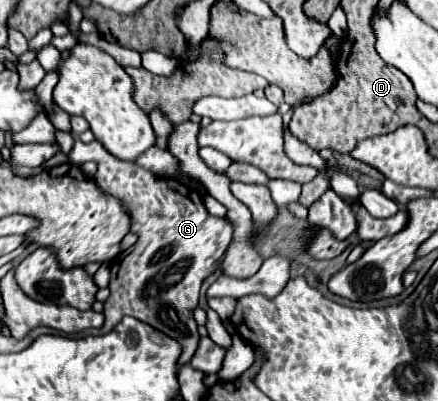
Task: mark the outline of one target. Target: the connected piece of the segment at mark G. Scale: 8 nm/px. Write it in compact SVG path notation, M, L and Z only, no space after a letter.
M76 138L72 150L68 152L68 160L72 164L80 164L80 160L94 160L98 164L98 172L96 172L94 180L108 194L114 194L116 198L124 200L126 210L132 214L132 232L138 234L138 242L124 252L118 266L110 266L110 298L104 302L106 322L98 330L98 334L110 332L122 320L122 316L130 314L154 328L160 328L162 332L166 332L166 334L174 336L178 342L182 342L182 356L186 356L186 354L194 356L198 342L200 342L200 334L196 330L198 326L194 324L192 312L198 306L200 286L202 286L204 278L214 270L214 264L220 260L220 256L226 252L228 244L232 242L234 224L228 218L212 216L206 210L202 196L196 190L190 190L182 182L172 180L172 178L152 176L150 170L138 168L134 162L118 160L98 140L84 144L82 140Z

